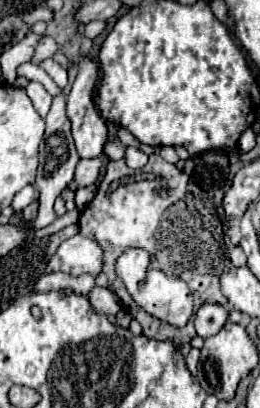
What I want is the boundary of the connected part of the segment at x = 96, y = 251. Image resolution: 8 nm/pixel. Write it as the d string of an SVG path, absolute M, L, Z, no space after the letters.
M76 234L60 244L56 256L50 258L46 266L46 274L58 270L68 272L72 276L80 274L96 276L102 272L102 248L94 240Z

